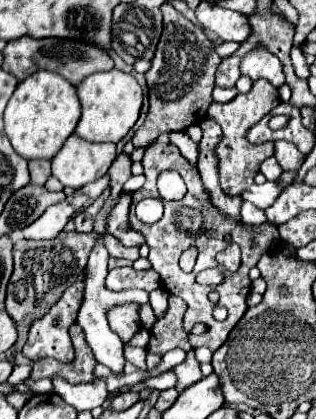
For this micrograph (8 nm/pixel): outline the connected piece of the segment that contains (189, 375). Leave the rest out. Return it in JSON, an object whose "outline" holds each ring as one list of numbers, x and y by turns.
{"outline":[[193,349,187,353,187,359,183,361,183,365,175,367,175,373,177,373,177,379,179,379,177,391,183,391,185,387,189,387,191,383,197,383,203,377,203,373,199,369,199,361,195,359,195,351]]}

